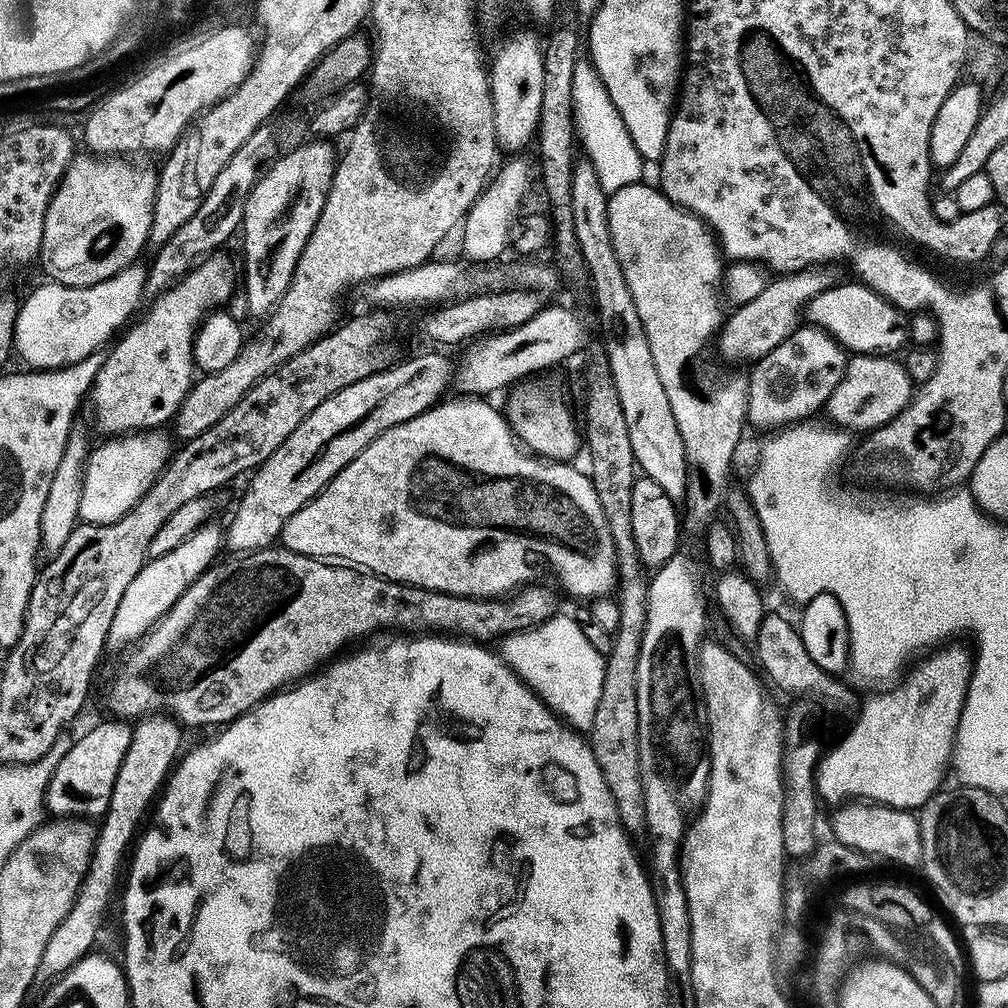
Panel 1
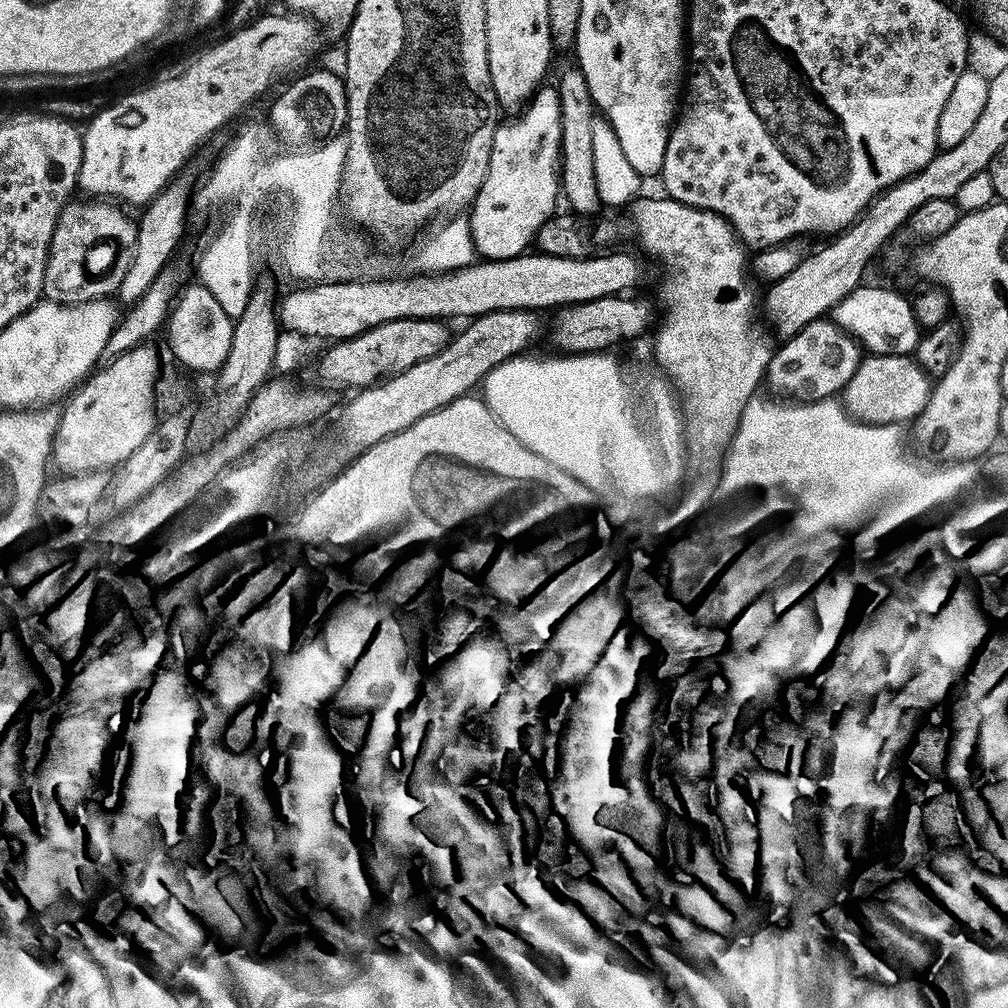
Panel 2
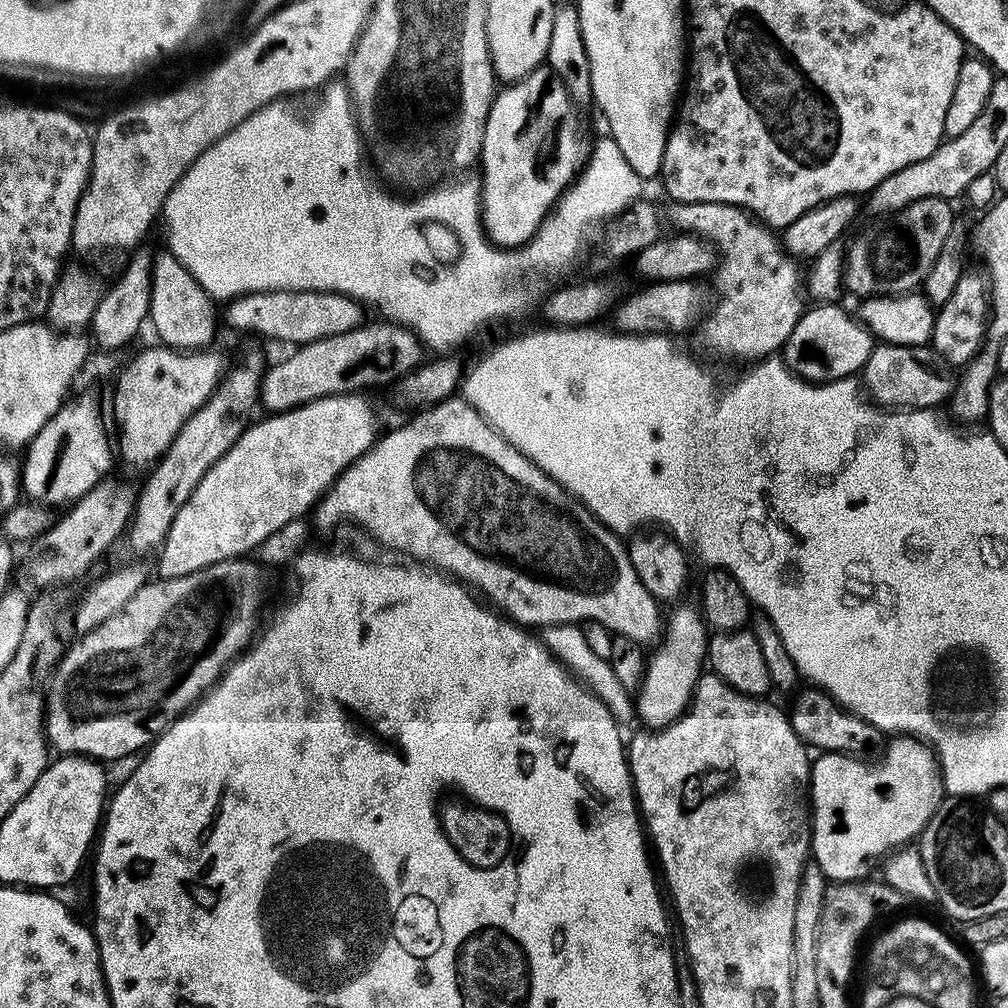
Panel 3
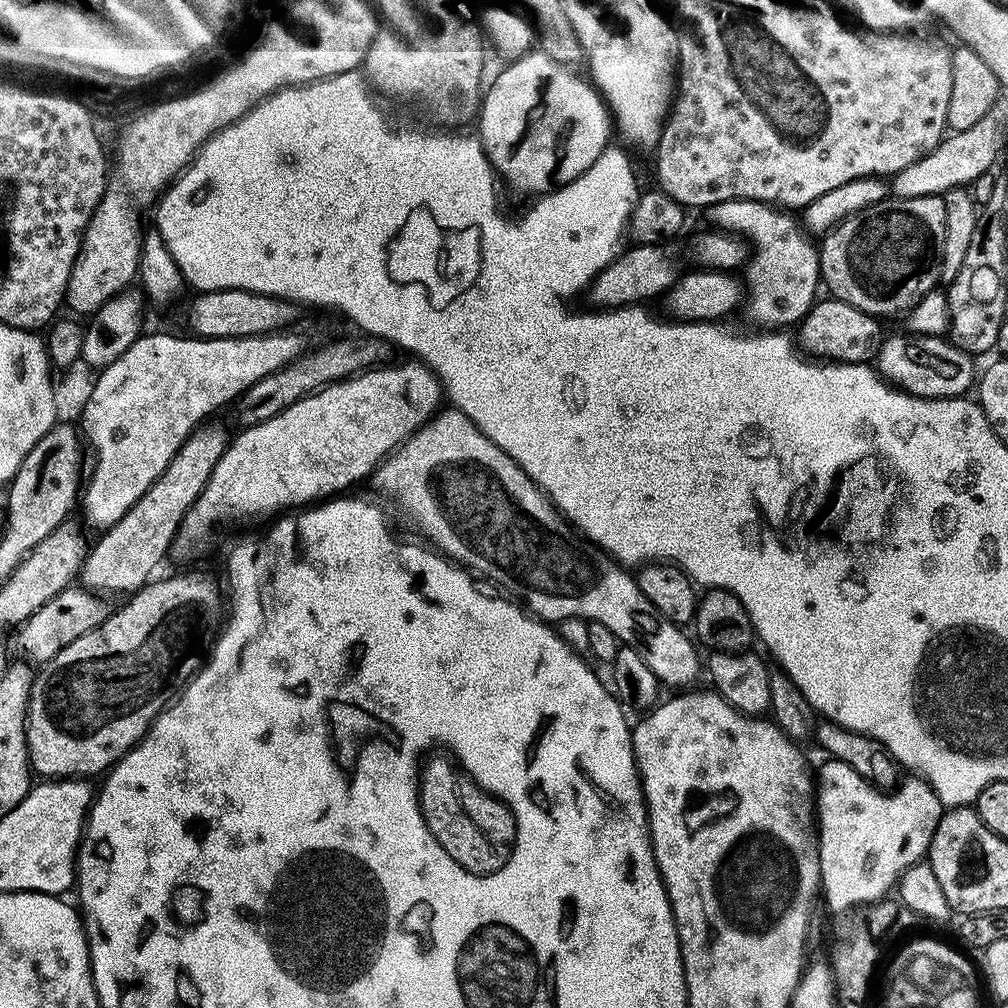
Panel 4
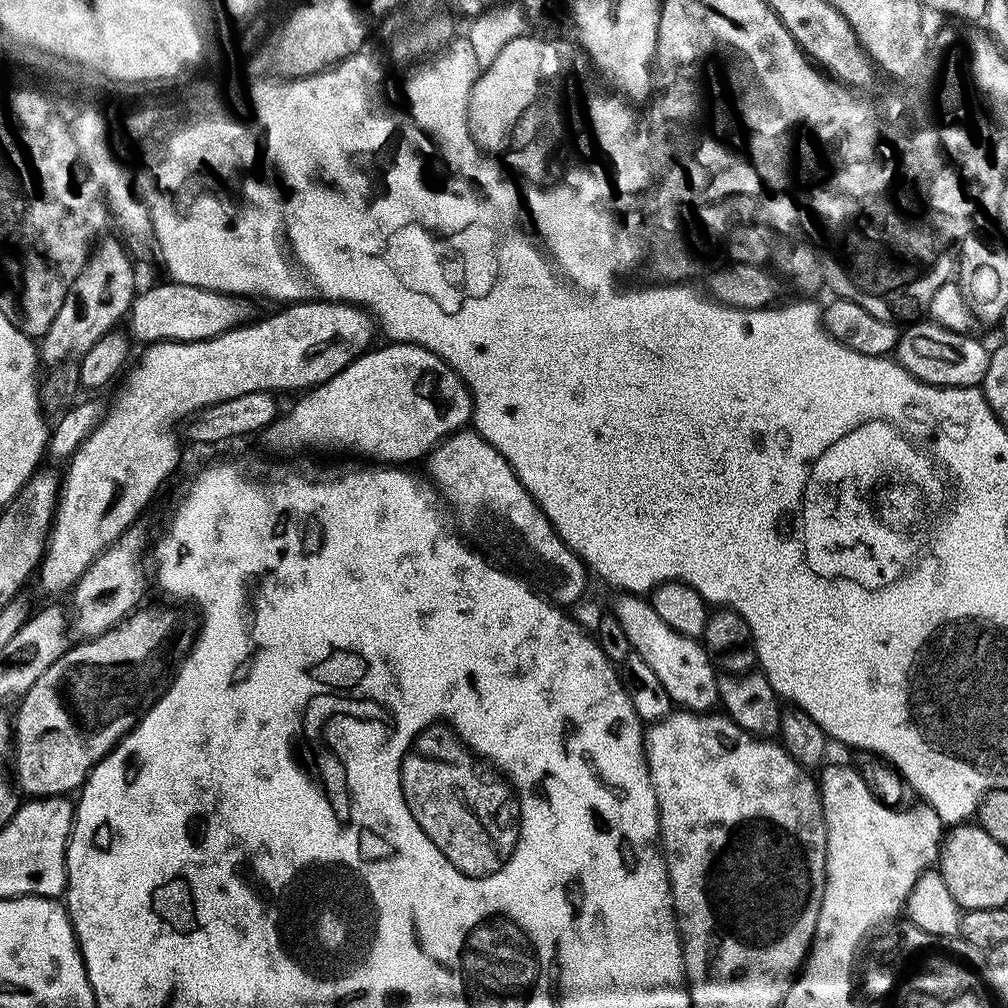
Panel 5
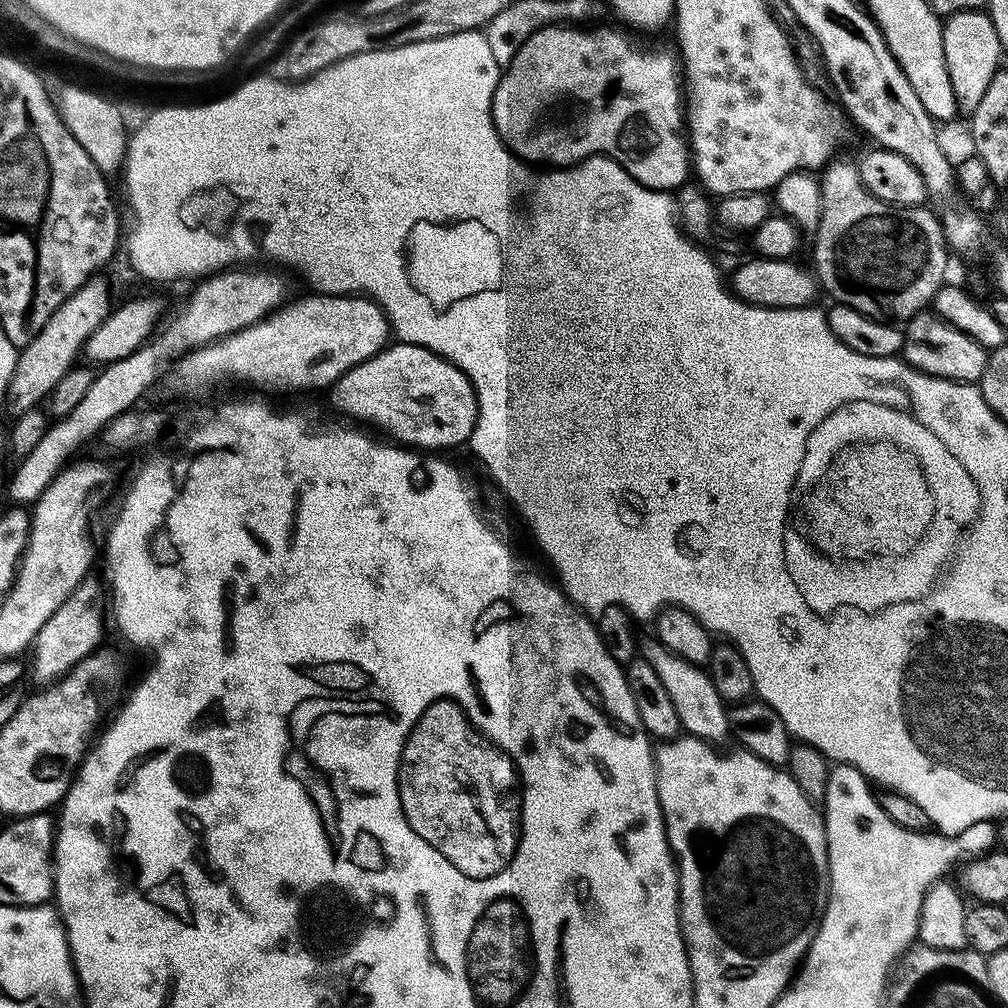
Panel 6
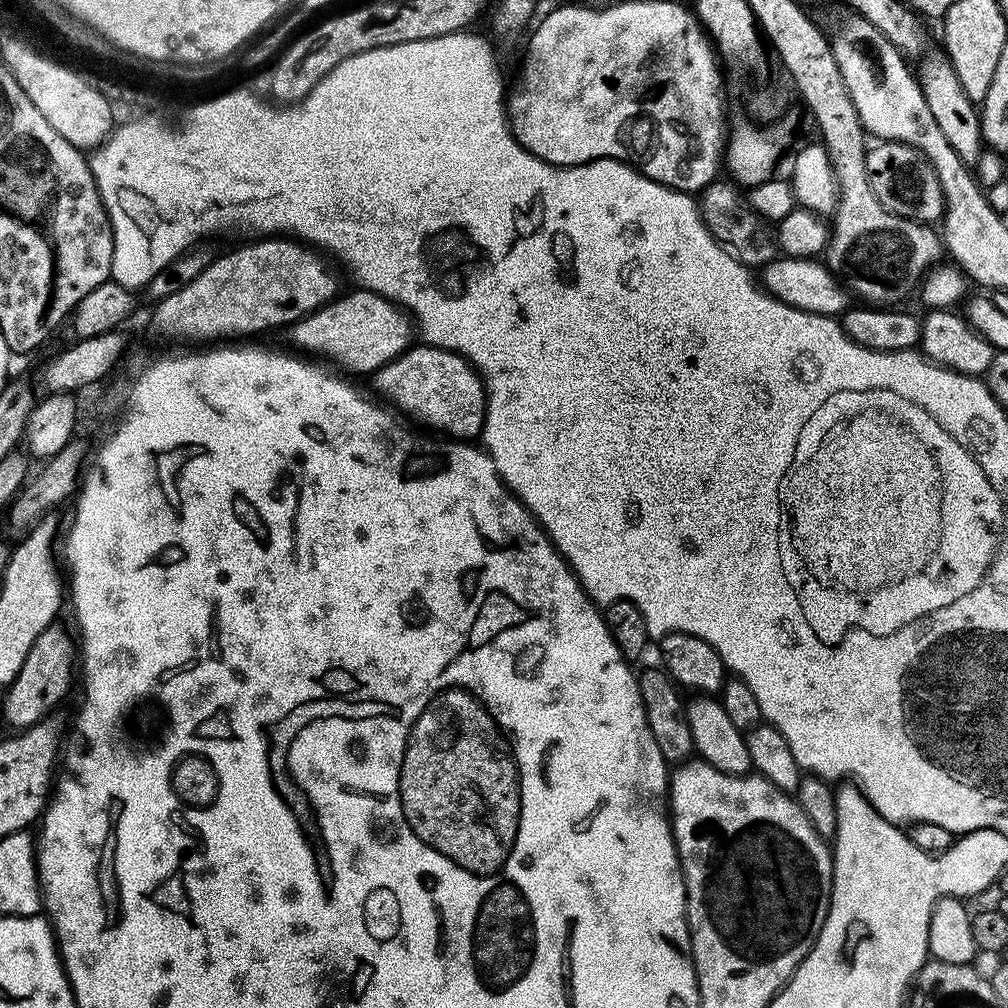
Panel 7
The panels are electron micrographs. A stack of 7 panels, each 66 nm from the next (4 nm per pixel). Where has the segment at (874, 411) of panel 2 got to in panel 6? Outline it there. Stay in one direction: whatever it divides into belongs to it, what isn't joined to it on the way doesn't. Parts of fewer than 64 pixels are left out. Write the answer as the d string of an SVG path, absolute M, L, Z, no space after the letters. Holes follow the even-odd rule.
M928 310L916 313L907 321L902 356L908 365L928 376L958 380L961 384L979 382L988 361L988 352L981 344L974 342L974 338Z

